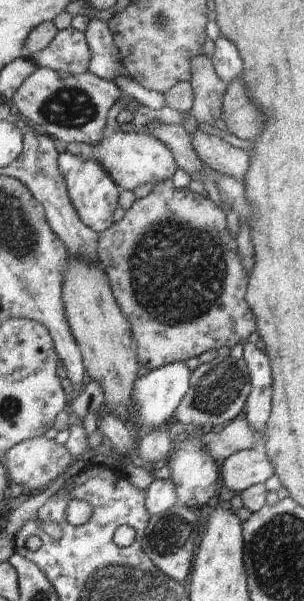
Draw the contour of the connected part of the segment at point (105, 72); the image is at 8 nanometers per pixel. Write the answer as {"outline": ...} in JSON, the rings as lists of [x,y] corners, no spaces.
{"outline":[[[95,16],[88,17],[90,25],[84,33],[94,56],[90,72],[102,79],[113,81],[113,78],[119,75],[119,68],[123,67],[118,46],[107,22]]]}

